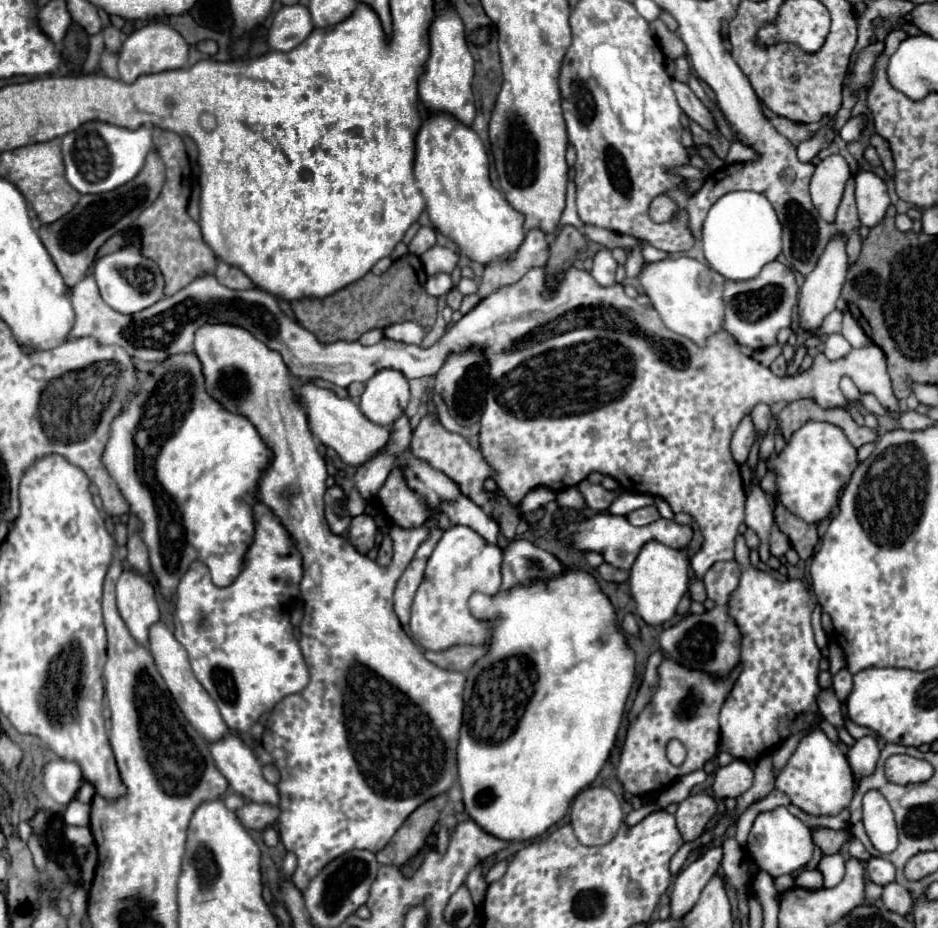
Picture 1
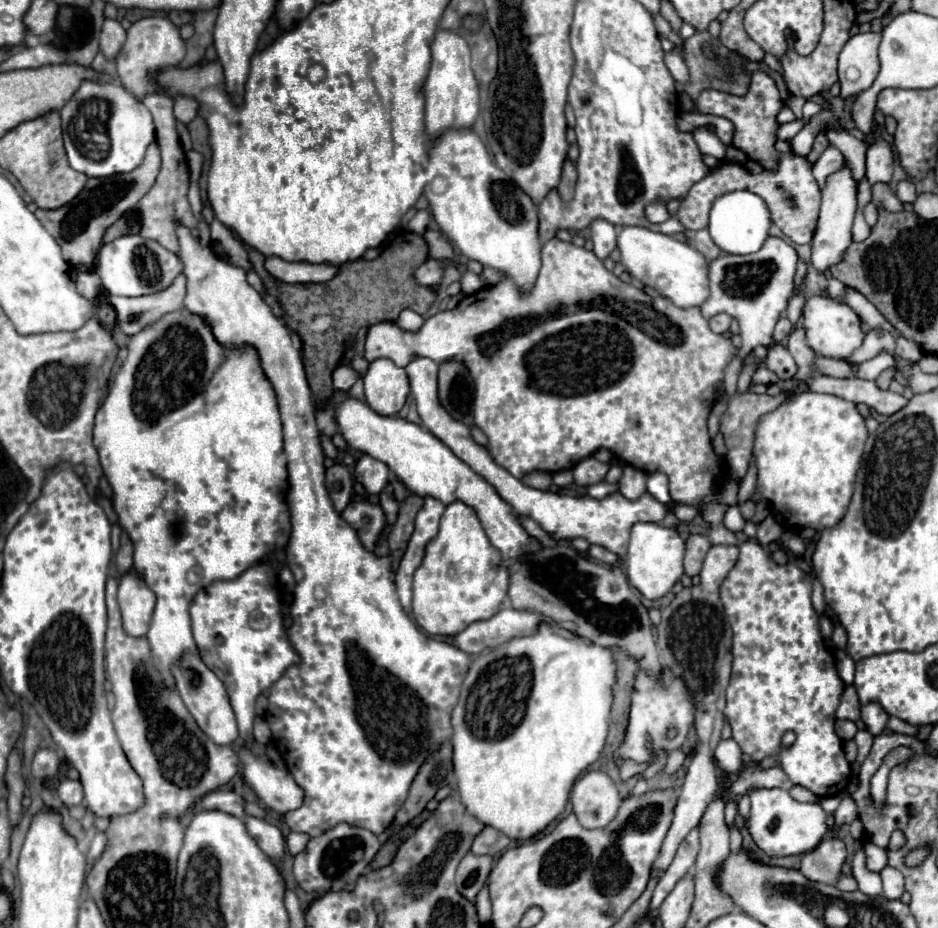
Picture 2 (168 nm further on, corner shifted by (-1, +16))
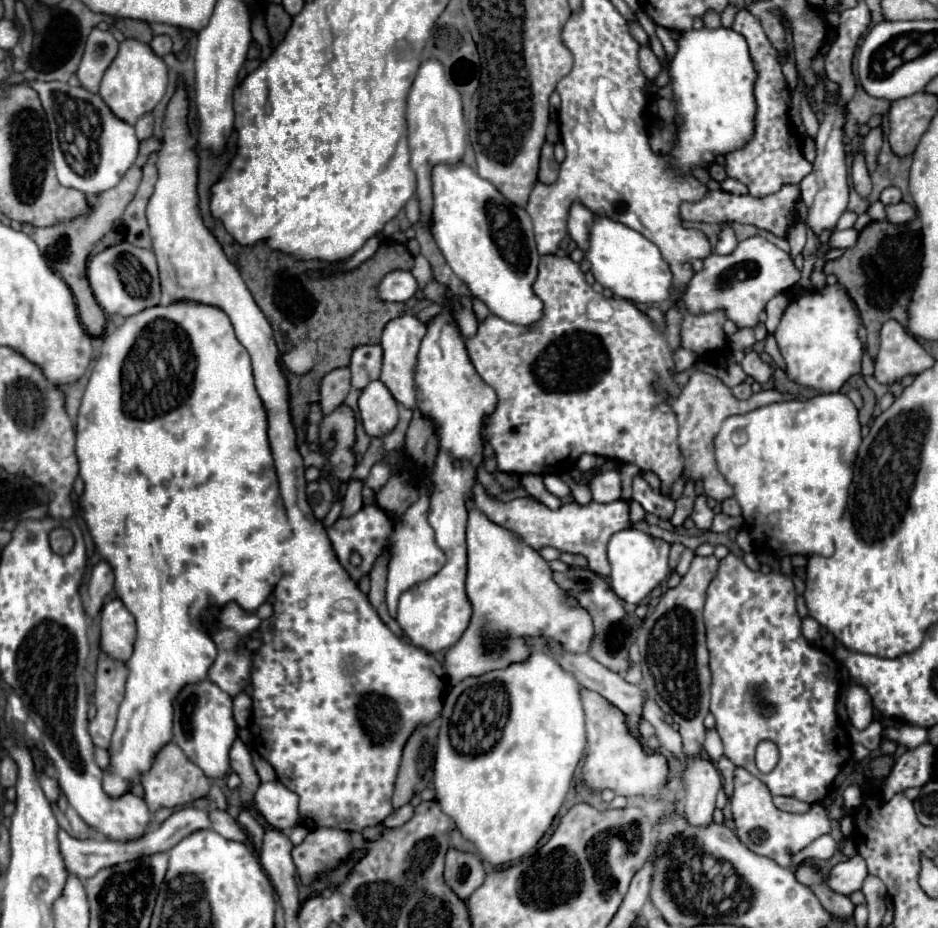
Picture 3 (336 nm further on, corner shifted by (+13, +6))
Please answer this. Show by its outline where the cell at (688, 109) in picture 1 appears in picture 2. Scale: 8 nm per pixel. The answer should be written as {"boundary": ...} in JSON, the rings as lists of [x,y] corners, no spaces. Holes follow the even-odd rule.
{"boundary":[[[676,50],[664,54],[664,64],[670,70],[670,74],[672,74],[674,80],[678,80],[678,82],[686,82],[688,80],[688,68],[686,68],[682,56]]]}

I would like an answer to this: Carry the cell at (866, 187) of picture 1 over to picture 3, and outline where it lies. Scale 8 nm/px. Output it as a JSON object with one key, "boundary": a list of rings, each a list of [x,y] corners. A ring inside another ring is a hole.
{"boundary":[[[872,128],[870,134],[864,140],[864,154],[866,154],[866,166],[868,172],[872,174],[878,168],[878,152],[882,146],[882,130],[880,128]]]}

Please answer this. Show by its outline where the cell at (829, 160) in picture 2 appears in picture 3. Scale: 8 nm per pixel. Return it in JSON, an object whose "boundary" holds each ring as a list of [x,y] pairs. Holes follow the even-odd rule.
{"boundary":[[[740,10],[738,18],[732,26],[734,32],[742,34],[750,48],[750,58],[756,68],[756,84],[754,84],[754,98],[756,98],[756,120],[754,120],[754,136],[750,142],[746,142],[742,148],[732,150],[726,154],[726,174],[730,178],[736,178],[744,182],[752,196],[768,196],[772,192],[778,192],[784,184],[798,184],[804,176],[810,174],[812,164],[804,160],[802,152],[796,150],[794,140],[794,128],[790,126],[790,120],[786,118],[786,78],[782,74],[778,54],[768,42],[762,22],[752,16],[748,10]]]}

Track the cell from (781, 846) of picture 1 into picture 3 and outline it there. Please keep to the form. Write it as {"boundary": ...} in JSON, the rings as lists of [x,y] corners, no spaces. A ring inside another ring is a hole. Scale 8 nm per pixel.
{"boundary":[[[744,768],[734,770],[734,796],[730,800],[730,806],[732,806],[736,834],[738,834],[740,842],[748,850],[752,850],[760,856],[766,856],[766,858],[778,862],[780,866],[790,866],[792,858],[800,850],[810,846],[818,836],[830,834],[830,820],[828,820],[822,804],[812,804],[810,810],[804,814],[782,812],[772,804],[770,790]]]}

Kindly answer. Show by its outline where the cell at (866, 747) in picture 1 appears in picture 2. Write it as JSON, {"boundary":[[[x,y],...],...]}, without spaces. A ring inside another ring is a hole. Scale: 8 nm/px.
{"boundary":[[[876,702],[864,704],[860,714],[862,714],[862,720],[870,734],[874,734],[874,736],[882,734],[882,730],[886,728],[886,722],[888,722],[888,714],[880,708],[880,704],[876,704]]]}

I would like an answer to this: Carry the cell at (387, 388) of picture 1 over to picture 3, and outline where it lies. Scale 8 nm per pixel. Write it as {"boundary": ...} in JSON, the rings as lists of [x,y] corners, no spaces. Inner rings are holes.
{"boundary":[[[374,380],[360,390],[358,410],[368,436],[384,436],[398,422],[398,404],[380,380]]]}

